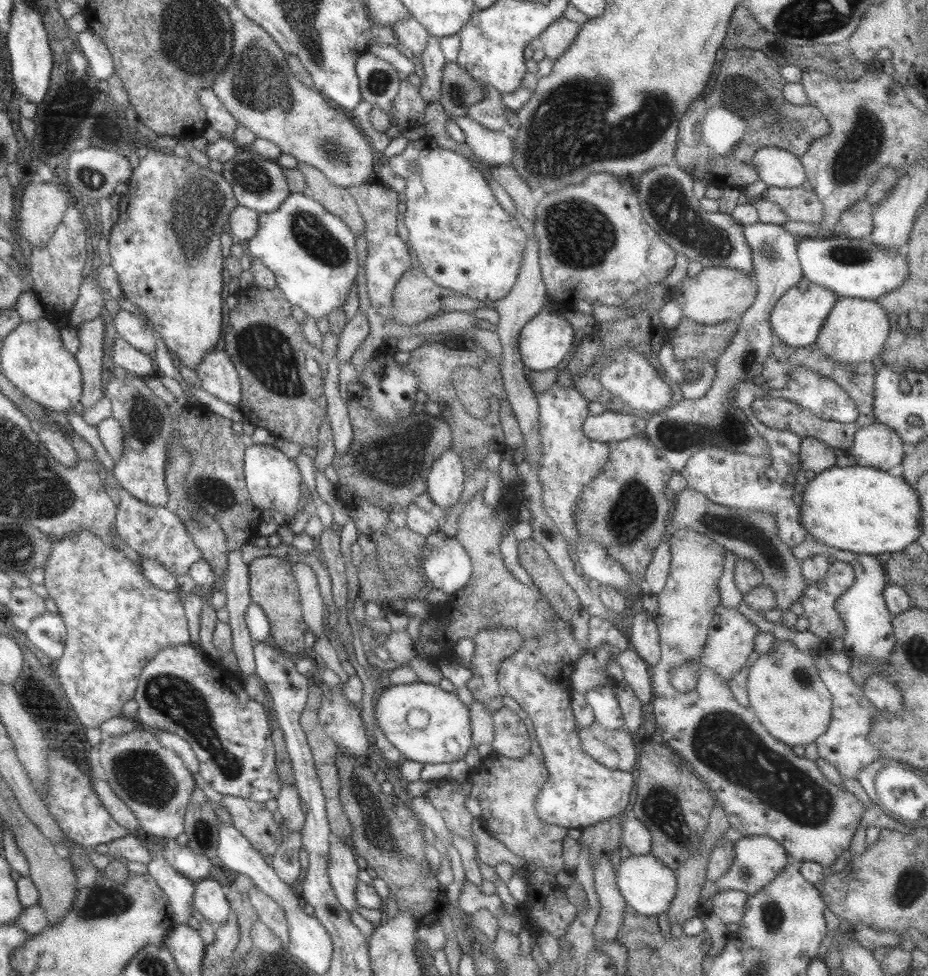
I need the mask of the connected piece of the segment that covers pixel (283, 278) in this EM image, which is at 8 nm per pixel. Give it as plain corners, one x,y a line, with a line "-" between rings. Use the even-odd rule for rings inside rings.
290,192
273,212
259,213
257,230
247,240
247,246
250,258
260,260
274,274
276,287
290,304
298,306
306,316
315,320
341,308
359,270
355,236
351,229
307,192

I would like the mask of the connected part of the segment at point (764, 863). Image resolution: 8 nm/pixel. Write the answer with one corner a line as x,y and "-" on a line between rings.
750,836
742,837
733,843
734,860
728,872
715,881
704,881
699,892
699,912
709,913
712,907
711,899
713,896
723,893
727,890
739,890
749,895
755,895
767,884
773,881
773,878
781,870
787,867
787,854
785,850
775,840
767,836

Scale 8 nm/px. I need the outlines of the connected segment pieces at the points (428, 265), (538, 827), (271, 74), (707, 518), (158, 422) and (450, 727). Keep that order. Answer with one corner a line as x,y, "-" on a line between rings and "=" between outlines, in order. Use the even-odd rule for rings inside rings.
428,136
417,141
407,141
400,154
388,158
387,165
405,181
402,199
406,204
404,216
408,230
407,243
416,252
420,269
435,284
469,298
478,301
503,298
516,281
527,237
517,225
515,217
503,210
495,200
483,175
467,158
441,148
-
412,164
418,166
416,171
=
503,694
501,697
502,706
512,710
524,722
530,738
530,749
523,758
507,758
495,752
481,758
479,765
471,768
467,775
471,784
469,796
477,800
481,808
479,820
484,823
487,833
501,842
509,852
522,857
528,864
538,861
546,873
555,876
564,866
562,842
563,836
567,835
567,829
539,822
534,802
540,787
548,779
542,750
536,741
536,734
527,713
510,696
=
247,17
233,22
232,35
231,56
218,77
213,79
210,89
238,124
251,131
256,138
263,138
276,144
281,153
290,154
297,161
316,168
334,185
347,188
371,181
373,176
372,146
348,113
331,108
329,102
319,92
306,87
289,70
286,63
287,54
255,22
=
686,487
676,494
668,520
669,530
688,528
704,534
737,558
750,560
762,574
762,584
773,590
775,608
783,612
802,595
807,586
800,573
800,562
792,555
792,548
781,542
776,533
775,519
768,512
749,512
715,504
700,492
=
129,376
111,379
105,384
104,397
109,400
111,417
119,421
123,432
123,451
111,472
119,486
133,498
149,506
163,506
168,492
165,485
166,442
172,433
170,406
144,384
144,378
=
416,681
407,684
391,685
388,688
384,688
379,694
378,698
373,703
374,706
374,722
379,727
379,730
384,734
385,738
399,750
402,759
413,760
413,762
420,762
421,764
435,764
435,763
452,763
457,760
463,759
467,749
472,746
472,740
470,735
470,720
468,708
457,699
455,692
447,692
443,690
440,686
423,683
421,681

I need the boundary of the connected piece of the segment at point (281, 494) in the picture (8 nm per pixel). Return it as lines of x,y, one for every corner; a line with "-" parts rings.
252,442
247,443
244,448
244,459
242,464
243,476
246,483
246,488
249,493
251,502
260,510
276,510
282,512
287,518
287,522
298,512
296,512
296,506
302,496
299,485
301,484
301,476
295,460
287,458
283,452
275,449
272,445
268,444
255,444

